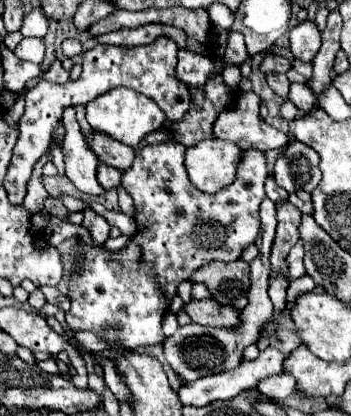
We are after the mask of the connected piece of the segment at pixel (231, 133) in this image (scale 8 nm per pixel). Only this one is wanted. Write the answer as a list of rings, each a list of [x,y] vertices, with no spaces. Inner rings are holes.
[[[254,92],[240,94],[236,104],[216,118],[212,136],[240,144],[244,150],[256,148],[266,152],[270,148],[282,148],[288,142],[288,136],[260,118],[258,102],[260,98]]]

